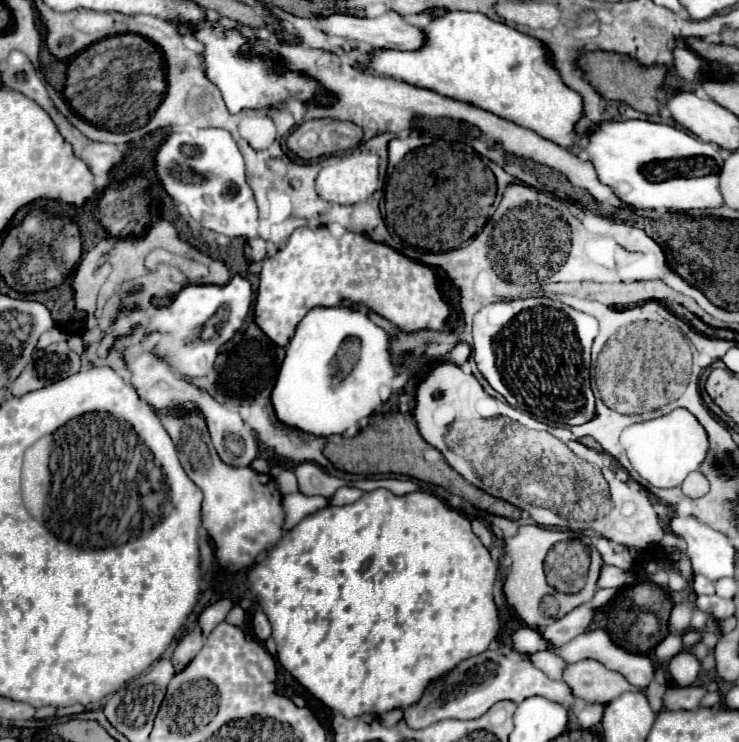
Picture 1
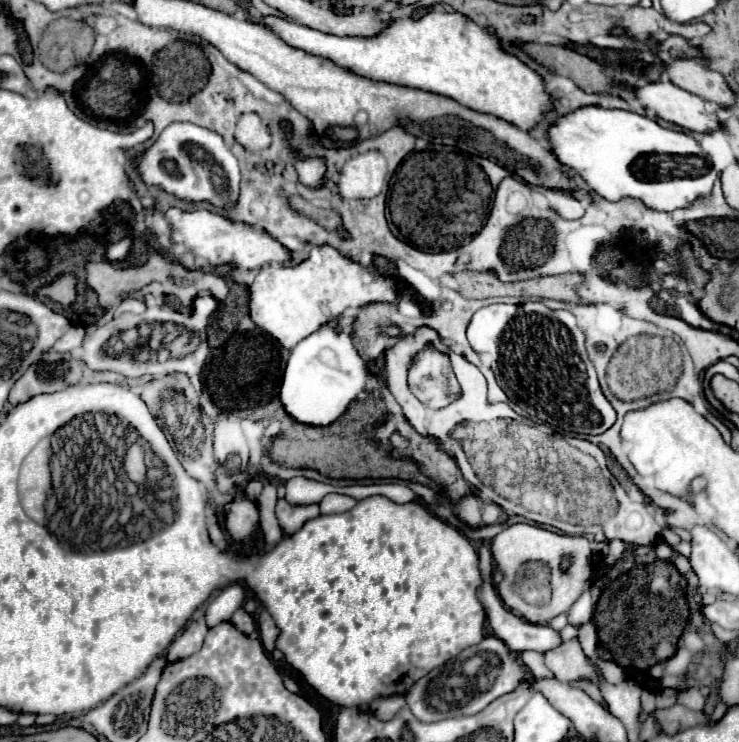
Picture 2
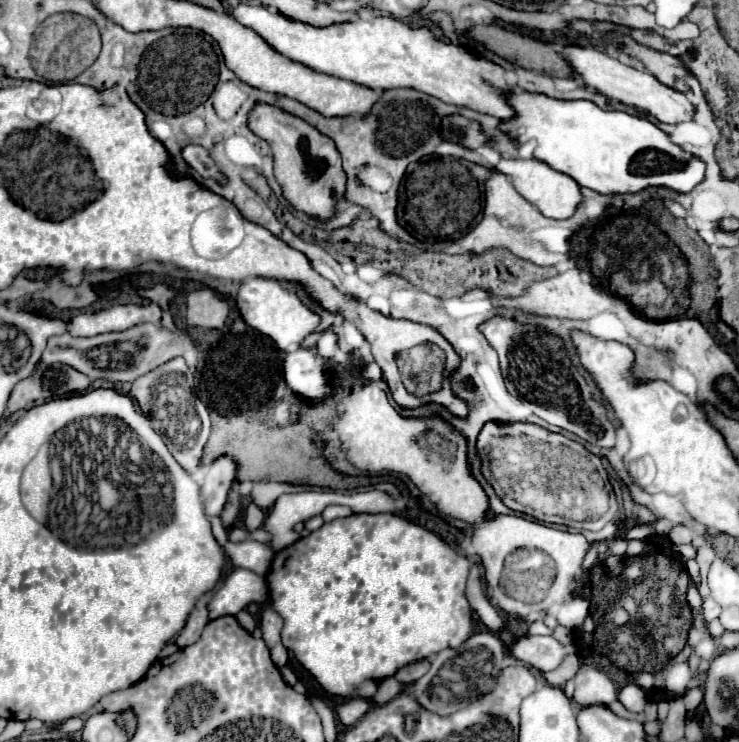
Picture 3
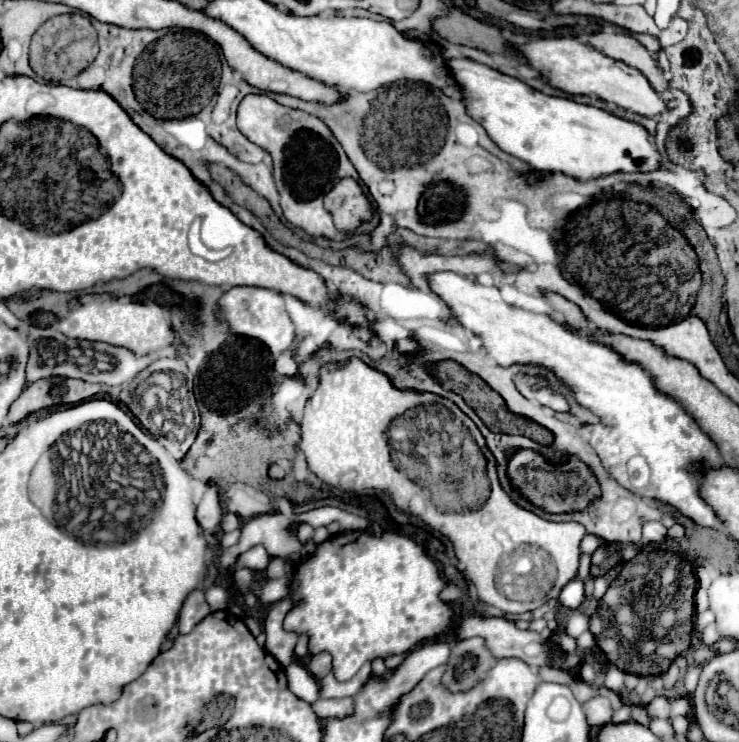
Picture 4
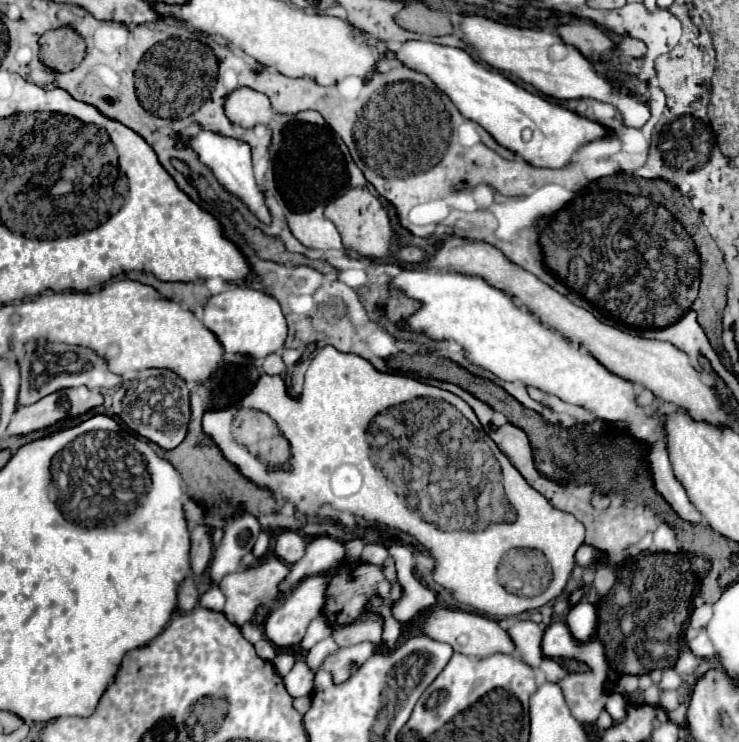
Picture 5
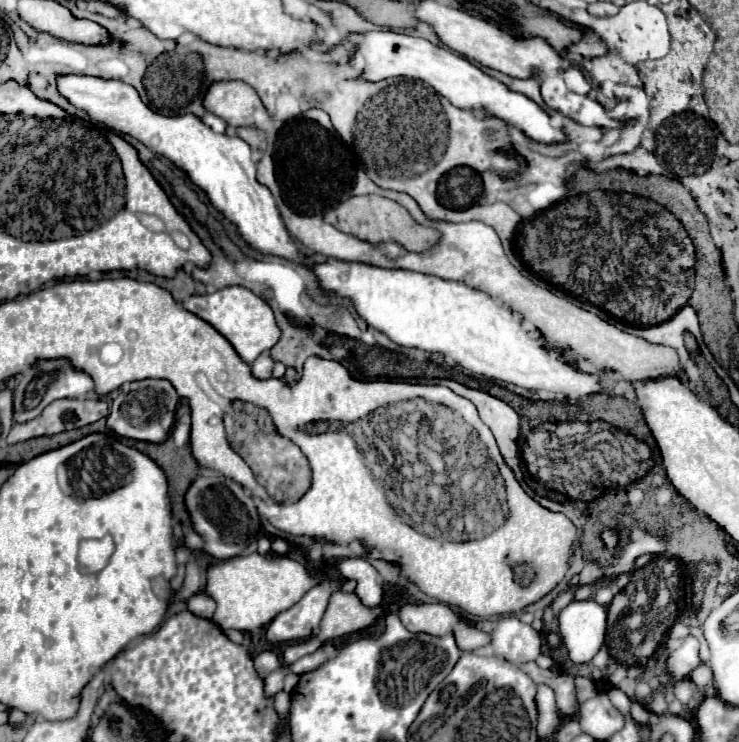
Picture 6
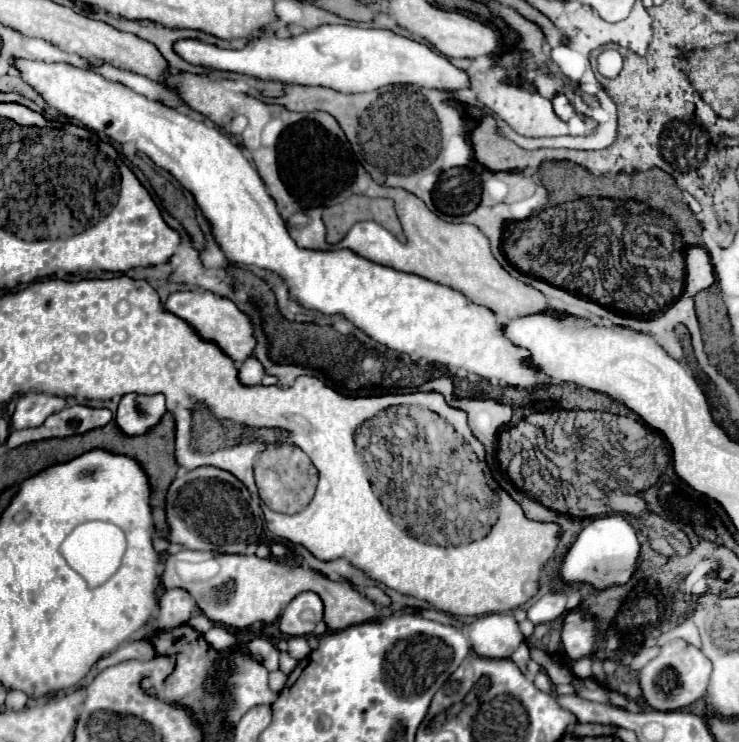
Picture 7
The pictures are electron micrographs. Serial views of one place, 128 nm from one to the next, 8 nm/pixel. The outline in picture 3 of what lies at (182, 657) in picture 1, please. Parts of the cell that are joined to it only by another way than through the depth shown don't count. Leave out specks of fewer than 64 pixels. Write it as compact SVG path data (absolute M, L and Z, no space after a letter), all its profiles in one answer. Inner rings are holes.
M198 604L198 606L190 612L190 616L188 616L188 620L186 620L186 626L180 630L180 634L178 634L178 638L176 638L176 644L178 644L180 648L194 644L194 642L200 638L206 622L208 622L208 608L206 608L206 604Z

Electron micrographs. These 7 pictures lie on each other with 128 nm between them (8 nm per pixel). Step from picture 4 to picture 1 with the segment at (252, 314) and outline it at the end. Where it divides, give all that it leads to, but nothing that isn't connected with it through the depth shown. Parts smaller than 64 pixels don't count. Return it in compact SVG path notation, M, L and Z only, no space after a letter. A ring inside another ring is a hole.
M298 228L280 252L262 262L254 316L256 324L278 346L290 344L296 324L300 324L312 308L330 308L342 302L364 304L404 332L424 328L442 330L450 316L450 306L440 294L438 278L432 268L402 256L386 244L372 242L362 234L346 232L340 240L334 236L328 240L324 232Z

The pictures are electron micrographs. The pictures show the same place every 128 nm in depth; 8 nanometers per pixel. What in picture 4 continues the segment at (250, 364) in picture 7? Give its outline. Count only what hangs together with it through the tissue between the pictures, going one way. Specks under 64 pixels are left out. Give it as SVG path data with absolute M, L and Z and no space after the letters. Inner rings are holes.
M284 352L274 360L274 372L282 374L282 376L296 376L298 374L298 364L292 356L292 352Z

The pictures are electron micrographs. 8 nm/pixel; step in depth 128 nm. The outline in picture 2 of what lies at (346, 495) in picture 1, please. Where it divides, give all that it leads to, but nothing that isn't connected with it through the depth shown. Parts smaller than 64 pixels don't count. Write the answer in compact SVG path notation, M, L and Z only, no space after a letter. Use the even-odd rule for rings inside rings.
M328 494L328 496L320 502L320 510L322 510L322 514L336 514L336 512L342 512L342 510L352 508L354 504L356 504L356 502L354 502L352 498Z

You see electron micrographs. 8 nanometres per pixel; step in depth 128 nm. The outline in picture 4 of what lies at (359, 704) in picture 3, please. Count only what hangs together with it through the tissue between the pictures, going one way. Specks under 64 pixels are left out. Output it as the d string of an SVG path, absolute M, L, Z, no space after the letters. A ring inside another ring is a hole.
M318 698L314 704L310 704L318 718L342 718L352 712L354 704L352 698L340 698L340 700L324 700Z

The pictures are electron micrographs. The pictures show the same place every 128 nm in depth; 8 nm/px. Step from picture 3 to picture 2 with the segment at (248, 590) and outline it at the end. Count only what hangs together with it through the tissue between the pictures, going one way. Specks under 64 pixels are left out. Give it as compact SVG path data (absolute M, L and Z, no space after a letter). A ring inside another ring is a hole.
M234 582L226 588L222 588L216 598L208 604L206 610L206 624L212 628L220 622L226 622L232 618L232 614L236 612L236 608L240 608L244 604L246 598L246 590L240 582Z

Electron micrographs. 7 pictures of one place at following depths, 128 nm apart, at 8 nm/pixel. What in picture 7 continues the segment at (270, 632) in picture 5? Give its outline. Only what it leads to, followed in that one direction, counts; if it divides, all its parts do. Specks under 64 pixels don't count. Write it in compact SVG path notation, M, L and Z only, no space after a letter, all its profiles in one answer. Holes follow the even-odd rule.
M300 592L284 610L280 630L286 636L306 636L322 620L322 600L316 592Z

